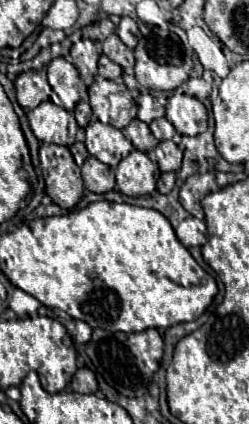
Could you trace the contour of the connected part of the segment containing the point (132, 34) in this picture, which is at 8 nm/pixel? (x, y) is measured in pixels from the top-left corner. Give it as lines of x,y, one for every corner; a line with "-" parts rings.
123,16
123,18
121,18
119,26
117,26
117,36
119,36
119,38
123,40
123,44
129,46
129,48
135,48
137,42
139,42
139,38
141,38
135,20
129,18
129,16

